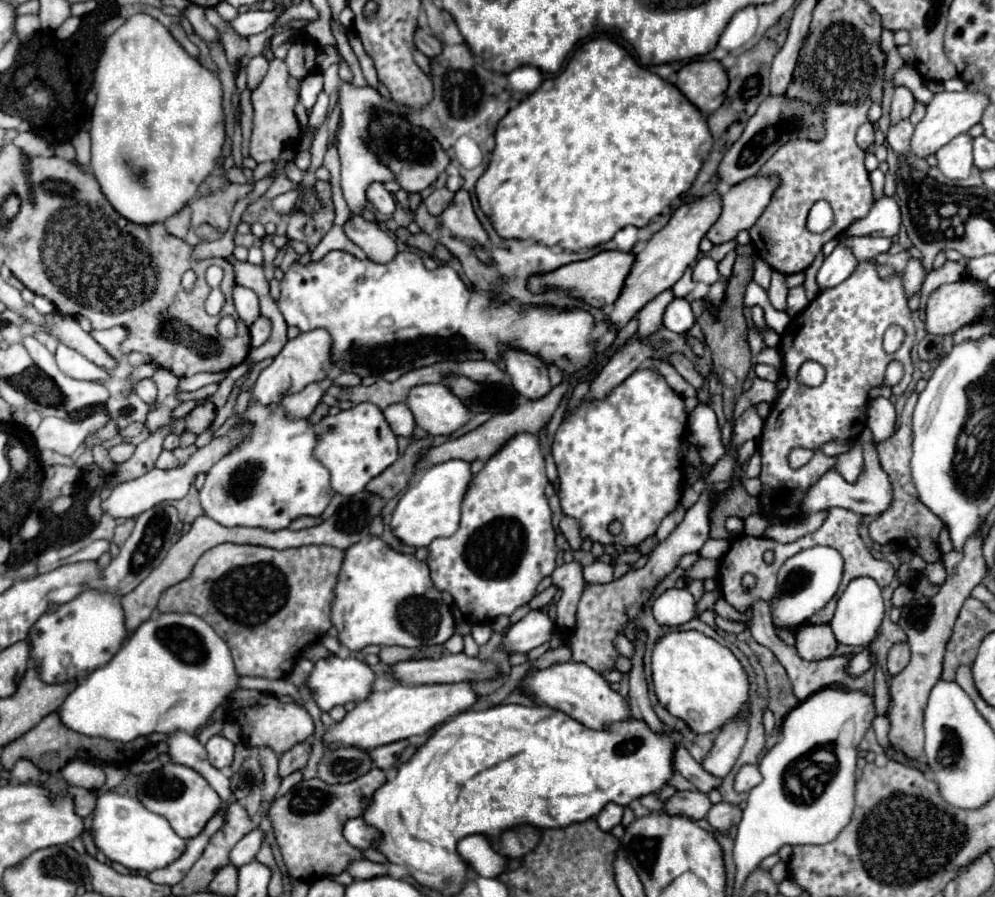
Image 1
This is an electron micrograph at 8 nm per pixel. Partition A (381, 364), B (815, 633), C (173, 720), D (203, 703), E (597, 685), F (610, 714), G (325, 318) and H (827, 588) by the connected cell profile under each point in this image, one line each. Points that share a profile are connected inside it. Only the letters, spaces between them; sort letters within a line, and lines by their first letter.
A G
B
C D
E F
H

